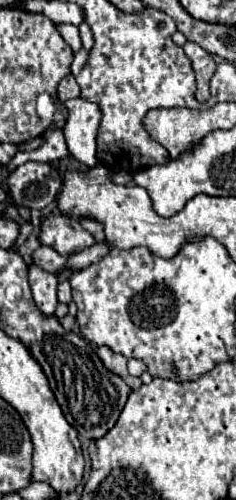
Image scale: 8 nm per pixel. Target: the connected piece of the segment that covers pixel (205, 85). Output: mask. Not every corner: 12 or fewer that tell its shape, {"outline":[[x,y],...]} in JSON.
{"outline":[[197,43],[183,45],[195,69],[196,99],[210,97],[209,82],[217,67]]}

